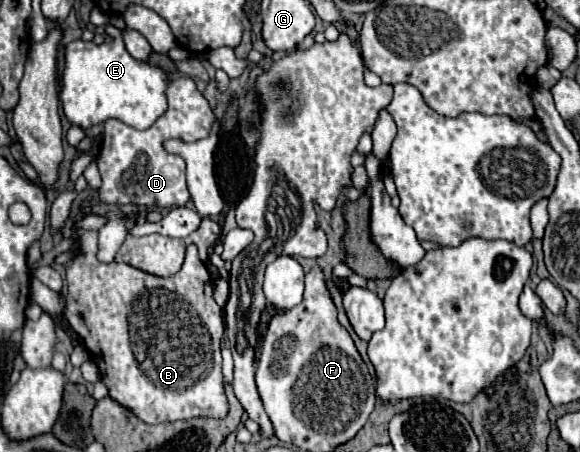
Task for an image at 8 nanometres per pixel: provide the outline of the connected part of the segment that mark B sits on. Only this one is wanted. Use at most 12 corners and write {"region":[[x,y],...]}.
{"region":[[82,231],[64,315],[150,425],[224,417],[224,317],[178,277],[100,263]]}

